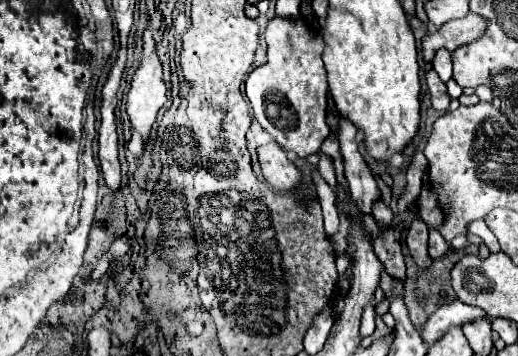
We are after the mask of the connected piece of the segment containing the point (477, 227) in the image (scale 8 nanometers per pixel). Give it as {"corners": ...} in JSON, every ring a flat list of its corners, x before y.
{"corners":[[473,221,473,223,467,227,467,231,473,233,473,235,479,235,479,237,487,243,487,247,491,249,491,253,500,251,500,245,495,241,495,235,489,231,489,227,485,225,485,221]]}

